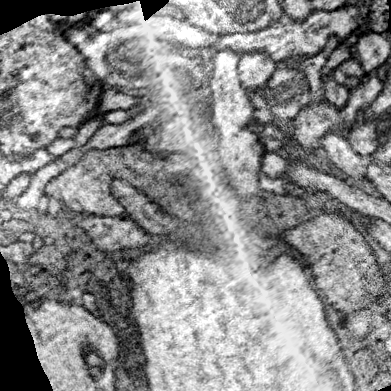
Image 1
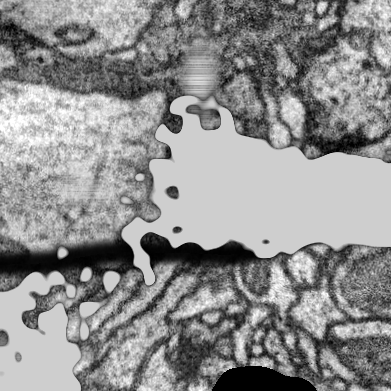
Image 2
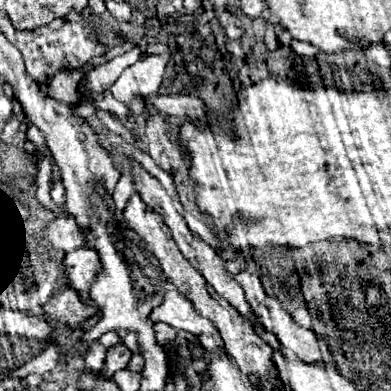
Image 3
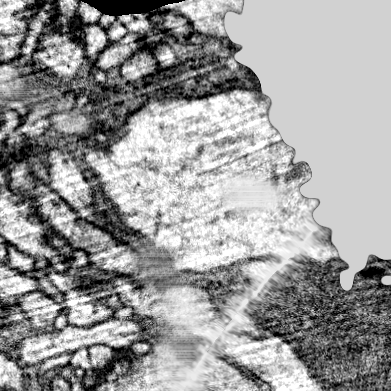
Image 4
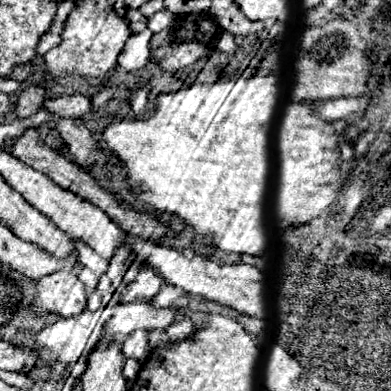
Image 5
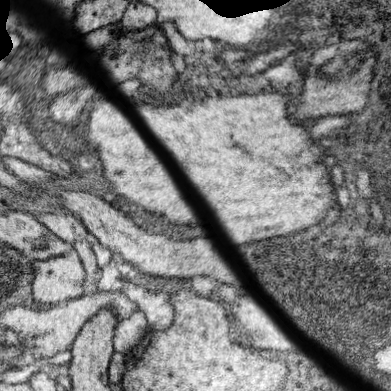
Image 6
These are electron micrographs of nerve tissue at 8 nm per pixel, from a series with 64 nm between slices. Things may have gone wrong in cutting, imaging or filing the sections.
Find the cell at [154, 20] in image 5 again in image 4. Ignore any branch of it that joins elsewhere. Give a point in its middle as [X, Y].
[117, 31]

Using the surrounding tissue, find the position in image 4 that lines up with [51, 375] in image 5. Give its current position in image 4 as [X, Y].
[12, 386]

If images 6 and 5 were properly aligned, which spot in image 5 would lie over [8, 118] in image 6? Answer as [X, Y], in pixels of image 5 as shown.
[9, 129]

